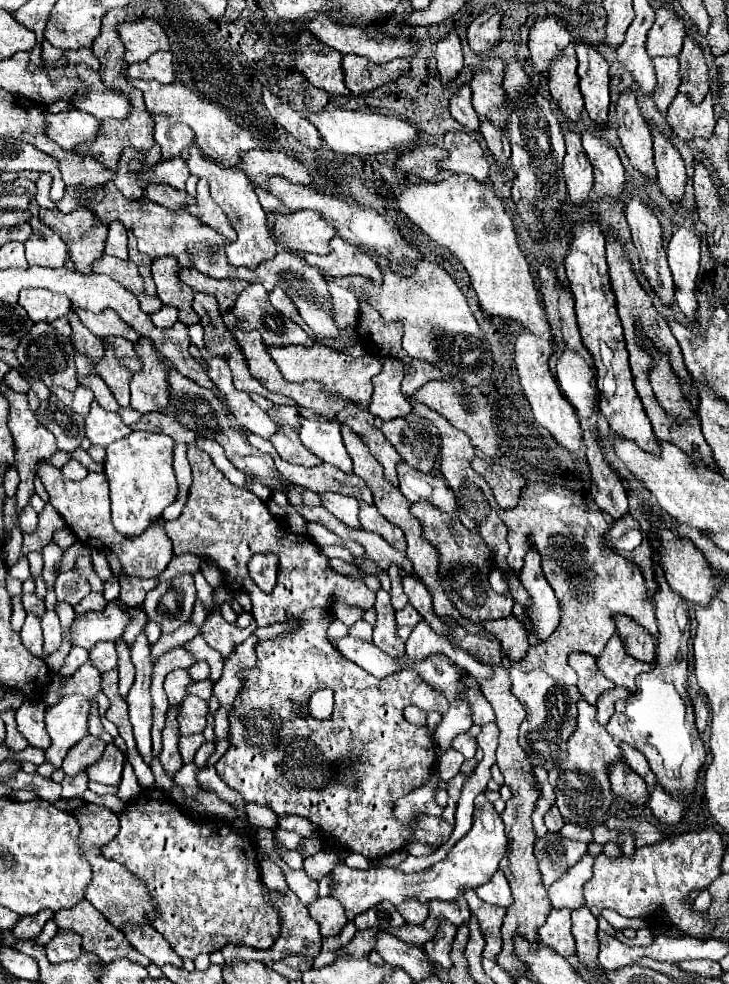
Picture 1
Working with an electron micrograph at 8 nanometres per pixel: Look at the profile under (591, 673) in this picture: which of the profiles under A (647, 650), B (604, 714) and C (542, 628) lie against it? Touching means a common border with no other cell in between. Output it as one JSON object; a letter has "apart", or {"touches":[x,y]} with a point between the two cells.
{"A":"apart","B":{"touches":[602,692]},"C":"apart"}

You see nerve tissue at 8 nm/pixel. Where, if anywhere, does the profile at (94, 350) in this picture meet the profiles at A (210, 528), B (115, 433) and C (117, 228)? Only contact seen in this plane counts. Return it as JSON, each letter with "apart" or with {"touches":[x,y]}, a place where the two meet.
{"A":"apart","B":"apart","C":"apart"}

